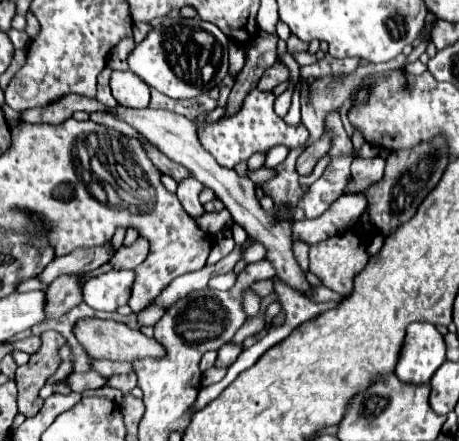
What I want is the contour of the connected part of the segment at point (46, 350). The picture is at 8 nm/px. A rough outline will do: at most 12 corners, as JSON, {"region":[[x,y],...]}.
{"region":[[60,332],[42,334],[40,350],[16,370],[18,410],[36,416],[40,388],[60,366]]}

